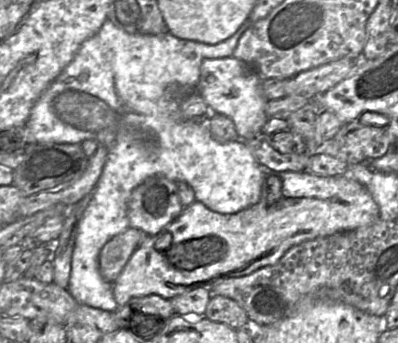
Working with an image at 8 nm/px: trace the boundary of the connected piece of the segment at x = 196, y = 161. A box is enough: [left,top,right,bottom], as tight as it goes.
[25,18,268,312]

